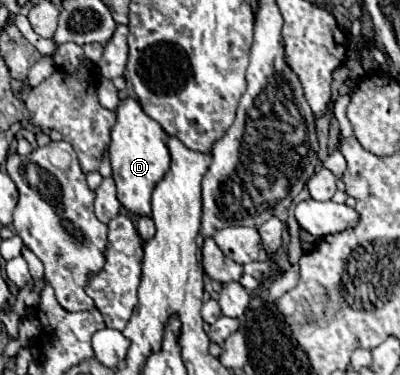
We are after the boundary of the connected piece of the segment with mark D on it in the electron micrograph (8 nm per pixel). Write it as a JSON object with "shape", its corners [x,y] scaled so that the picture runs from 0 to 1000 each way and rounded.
{"shape":[[[315,259],[295,280],[295,323],[280,339],[280,381],[270,392],[280,472],[295,499],[295,536],[340,573],[375,573],[375,531],[390,488],[425,451],[425,408],[415,392],[420,360],[395,323],[370,312],[350,275],[330,259]]]}

